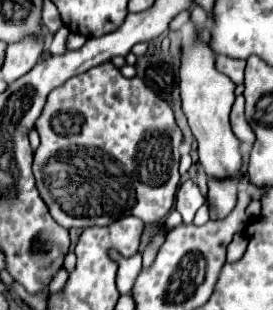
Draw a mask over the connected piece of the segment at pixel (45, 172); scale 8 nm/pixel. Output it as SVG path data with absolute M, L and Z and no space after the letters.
M111 62L73 76L61 88L49 92L35 128L41 138L33 158L37 190L61 226L107 226L127 216L127 212L145 224L155 224L173 208L179 186L179 144L183 136L171 106L141 78L125 78Z

